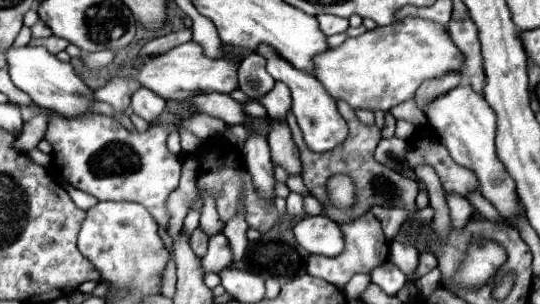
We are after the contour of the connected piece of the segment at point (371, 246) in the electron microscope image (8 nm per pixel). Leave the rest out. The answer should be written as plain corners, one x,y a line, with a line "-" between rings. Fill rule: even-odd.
365,212
359,220
355,220
351,224
341,224
341,228
343,228
343,234
345,234
345,250
339,256
335,256
335,258
309,256
307,258
307,272
311,276
323,278
323,280
327,280
335,286
345,286
347,280
357,272
369,274
375,268
375,264
381,264
383,260
387,260
387,252
389,252
389,244
383,236
381,224
371,212
-
371,220
375,220
375,224
371,224

